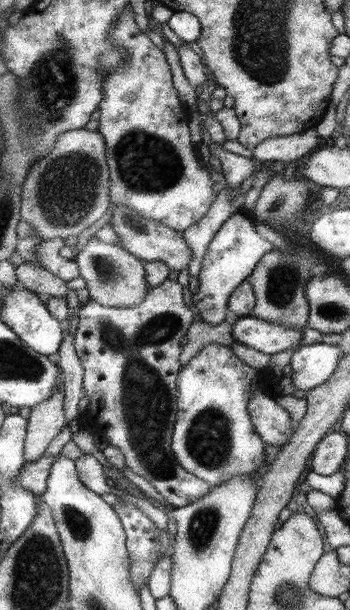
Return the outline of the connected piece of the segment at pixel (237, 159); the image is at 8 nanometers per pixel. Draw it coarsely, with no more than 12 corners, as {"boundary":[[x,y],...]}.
{"boundary":[[211,142],[213,158],[222,166],[231,188],[254,174],[258,166],[228,152],[222,144]]}

